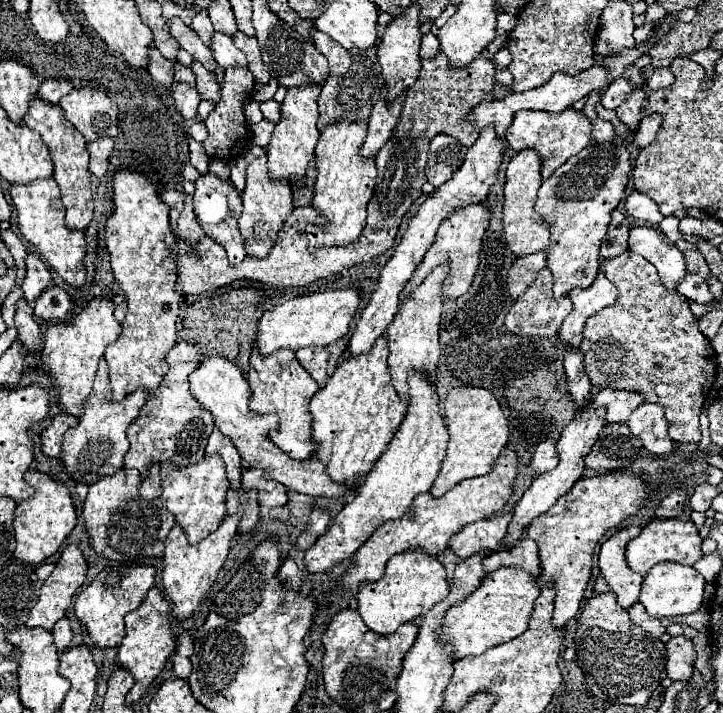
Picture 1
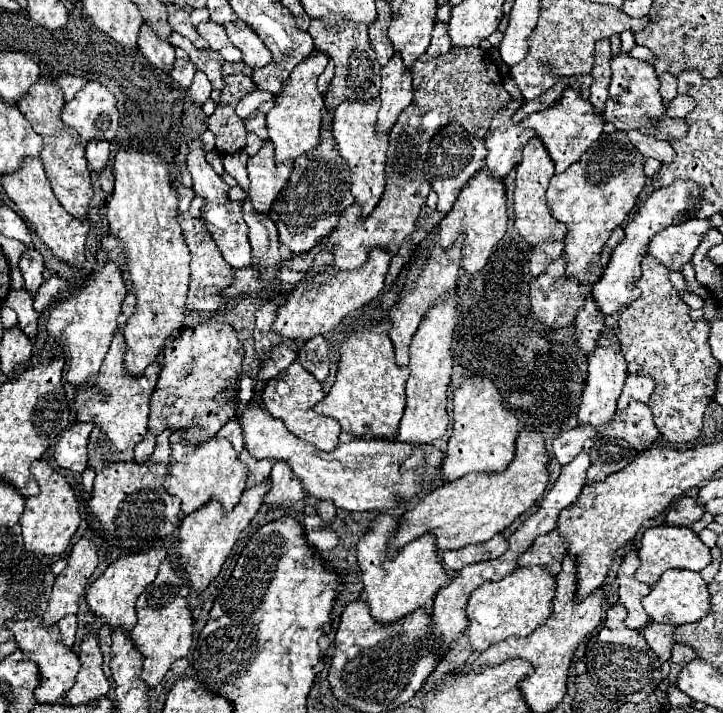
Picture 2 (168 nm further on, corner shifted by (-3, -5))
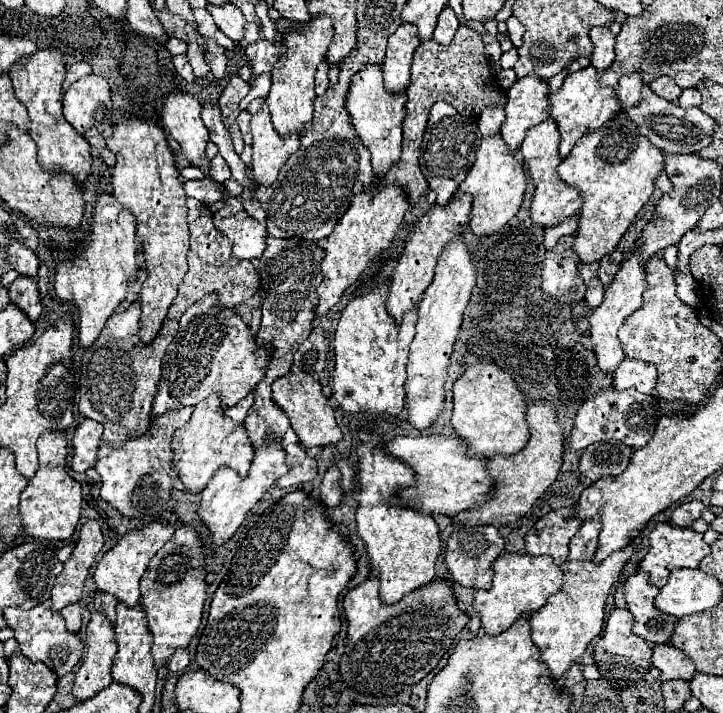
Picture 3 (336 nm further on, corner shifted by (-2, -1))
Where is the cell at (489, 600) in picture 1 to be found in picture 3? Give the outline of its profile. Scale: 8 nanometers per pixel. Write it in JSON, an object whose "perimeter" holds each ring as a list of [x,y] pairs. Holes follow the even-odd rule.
{"perimeter":[[[504,552],[494,562],[494,580],[490,590],[478,590],[474,598],[474,610],[482,618],[484,634],[494,636],[508,630],[522,614],[532,614],[540,610],[546,600],[562,588],[562,570],[554,564],[552,556],[530,556]]]}

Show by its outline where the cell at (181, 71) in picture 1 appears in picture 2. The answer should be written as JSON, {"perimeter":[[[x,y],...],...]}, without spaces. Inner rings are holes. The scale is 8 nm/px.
{"perimeter":[[[175,60],[175,66],[171,70],[171,76],[175,82],[179,82],[183,88],[189,88],[195,76],[195,66],[191,60]]]}

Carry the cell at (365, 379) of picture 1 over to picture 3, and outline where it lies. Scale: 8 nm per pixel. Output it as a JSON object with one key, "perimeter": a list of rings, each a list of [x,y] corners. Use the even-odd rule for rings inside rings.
{"perimeter":[[[388,282],[354,298],[344,310],[334,336],[336,364],[334,364],[334,402],[344,412],[378,412],[396,416],[404,406],[404,380],[408,348],[414,338],[418,320],[416,306],[406,312],[402,324],[396,324],[386,310]]]}

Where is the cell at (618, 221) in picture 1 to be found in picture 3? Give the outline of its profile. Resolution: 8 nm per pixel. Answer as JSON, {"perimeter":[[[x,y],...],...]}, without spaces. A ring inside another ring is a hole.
{"perimeter":[[[614,250],[612,254],[608,254],[608,256],[604,256],[600,260],[600,280],[602,280],[604,286],[608,286],[614,280],[614,276],[616,276],[618,266],[622,264],[622,260],[624,260],[624,256],[622,256],[620,250]]]}

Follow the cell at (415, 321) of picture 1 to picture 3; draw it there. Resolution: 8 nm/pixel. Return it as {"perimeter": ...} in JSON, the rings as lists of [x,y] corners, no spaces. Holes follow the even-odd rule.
{"perimeter":[[[456,192],[456,196],[452,196],[452,200],[446,206],[434,204],[412,226],[412,232],[410,232],[410,238],[408,238],[408,242],[404,246],[404,252],[400,254],[400,258],[396,262],[396,268],[394,268],[394,274],[392,274],[392,286],[390,286],[390,294],[388,294],[388,302],[386,302],[386,308],[394,316],[396,322],[402,320],[406,310],[410,310],[414,304],[418,304],[424,290],[432,282],[436,260],[438,260],[440,252],[444,250],[444,246],[454,236],[458,236],[466,228],[466,224],[470,220],[470,204],[472,204],[470,196],[466,196],[462,192]]]}

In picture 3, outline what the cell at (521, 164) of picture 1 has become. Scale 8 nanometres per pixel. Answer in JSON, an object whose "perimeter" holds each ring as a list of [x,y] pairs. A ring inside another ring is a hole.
{"perimeter":[[[552,118],[544,120],[542,124],[530,128],[526,132],[526,138],[520,146],[522,154],[524,154],[524,166],[530,174],[530,178],[536,184],[536,192],[534,192],[534,200],[532,200],[532,220],[540,226],[556,226],[562,220],[578,214],[578,208],[582,208],[582,196],[576,192],[576,188],[570,188],[568,184],[562,184],[556,168],[562,162],[560,152],[558,152],[558,144],[560,144],[560,132],[554,124]]]}

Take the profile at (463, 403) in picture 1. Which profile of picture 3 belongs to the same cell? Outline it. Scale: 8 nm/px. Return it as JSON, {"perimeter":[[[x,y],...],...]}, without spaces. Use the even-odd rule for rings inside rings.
{"perimeter":[[[474,364],[454,382],[454,410],[452,426],[456,434],[466,440],[470,454],[492,458],[496,454],[512,456],[520,452],[526,442],[530,428],[526,424],[526,400],[514,378],[496,368],[496,364]]]}

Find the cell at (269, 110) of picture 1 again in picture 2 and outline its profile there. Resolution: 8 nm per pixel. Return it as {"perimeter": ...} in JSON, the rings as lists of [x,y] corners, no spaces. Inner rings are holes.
{"perimeter":[[[255,110],[253,112],[253,116],[249,118],[249,120],[245,120],[245,126],[247,126],[247,132],[255,132],[257,136],[261,136],[261,138],[269,138],[269,134],[267,134],[267,124],[265,124],[265,114],[263,112],[259,112],[259,110]]]}

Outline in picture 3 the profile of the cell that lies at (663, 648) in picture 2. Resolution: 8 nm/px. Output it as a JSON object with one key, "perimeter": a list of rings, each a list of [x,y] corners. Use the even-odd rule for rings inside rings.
{"perimeter":[[[672,644],[654,646],[652,664],[660,670],[660,682],[668,682],[668,680],[684,680],[684,682],[690,682],[690,676],[696,674],[696,668],[690,662],[690,658],[684,656]]]}

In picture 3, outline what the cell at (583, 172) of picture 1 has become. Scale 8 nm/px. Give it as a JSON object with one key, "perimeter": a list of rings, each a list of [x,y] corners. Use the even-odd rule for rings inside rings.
{"perimeter":[[[618,112],[606,124],[578,140],[558,166],[560,178],[578,188],[584,198],[574,250],[582,262],[594,262],[616,248],[640,208],[648,202],[654,180],[664,172],[664,154],[634,128],[634,122]]]}

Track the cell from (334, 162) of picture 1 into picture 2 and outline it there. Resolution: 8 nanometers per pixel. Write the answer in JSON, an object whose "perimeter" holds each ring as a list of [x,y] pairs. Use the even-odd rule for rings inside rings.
{"perimeter":[[[379,98],[371,102],[343,102],[335,110],[333,118],[333,136],[337,140],[339,156],[345,160],[347,170],[351,172],[351,194],[355,204],[361,206],[361,218],[367,218],[371,210],[377,206],[383,188],[385,188],[385,152],[387,152],[387,136],[379,136],[375,132],[379,112]]]}

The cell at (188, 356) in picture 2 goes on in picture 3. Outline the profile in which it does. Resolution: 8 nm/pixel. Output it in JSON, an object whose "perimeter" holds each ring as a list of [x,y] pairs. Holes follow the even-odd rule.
{"perimeter":[[[208,294],[180,318],[178,334],[162,360],[162,378],[152,416],[160,416],[170,408],[194,406],[212,392],[220,394],[222,408],[226,410],[258,386],[268,362],[270,346],[258,344],[250,326],[234,310],[218,304],[216,294]]]}

